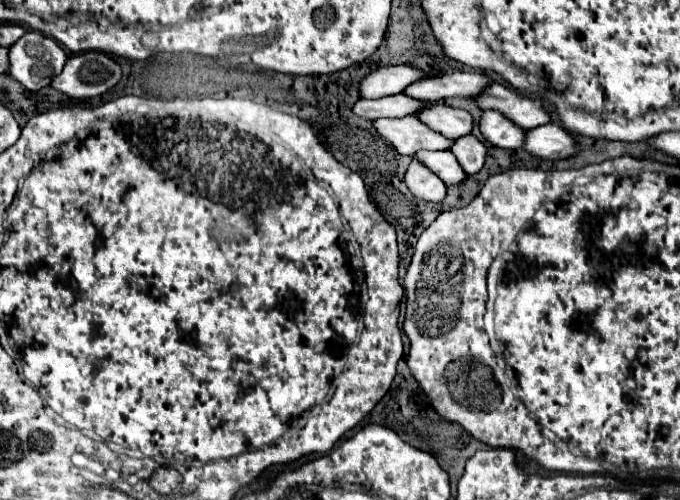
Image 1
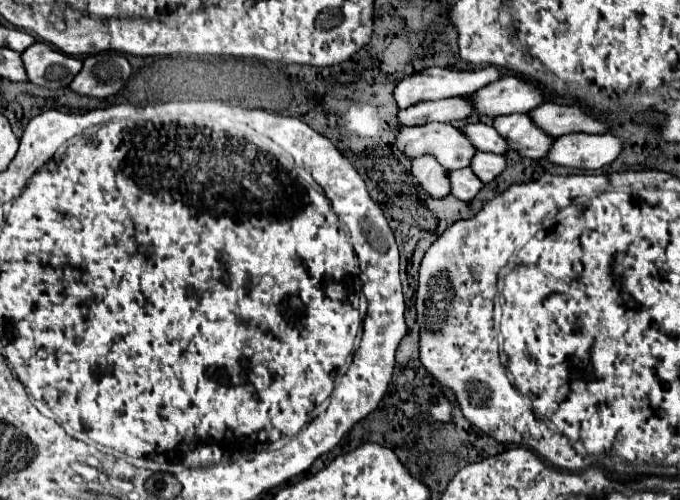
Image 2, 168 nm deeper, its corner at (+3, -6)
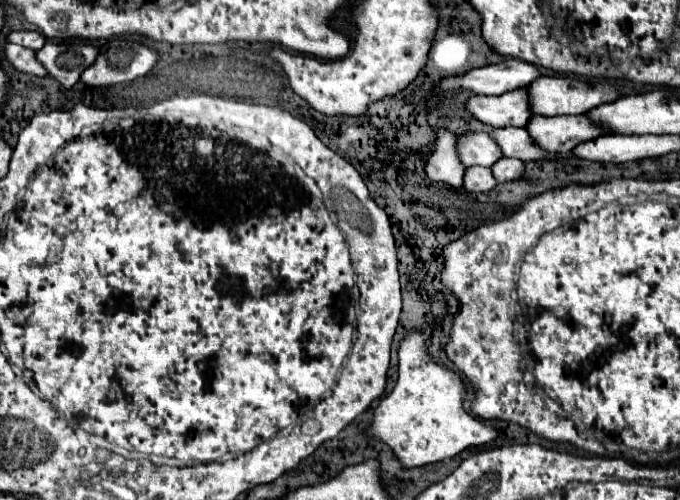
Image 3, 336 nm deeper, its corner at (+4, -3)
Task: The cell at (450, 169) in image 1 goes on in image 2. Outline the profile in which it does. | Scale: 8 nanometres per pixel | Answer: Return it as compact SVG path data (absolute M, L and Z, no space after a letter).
M469 167L449 171L449 179L451 179L451 193L461 201L471 201L483 187L479 177Z

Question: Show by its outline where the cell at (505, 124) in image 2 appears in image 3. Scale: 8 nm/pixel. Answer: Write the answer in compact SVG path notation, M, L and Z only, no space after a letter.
M534 114L534 116L530 116L526 130L532 136L532 142L550 154L568 154L576 144L606 134L606 132L602 132L600 126L592 124L586 116L538 116L538 114Z

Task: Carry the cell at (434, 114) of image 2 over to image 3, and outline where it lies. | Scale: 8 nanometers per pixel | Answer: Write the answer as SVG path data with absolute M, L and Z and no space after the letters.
M522 90L504 92L500 96L470 96L466 102L466 112L492 128L526 126L532 116L528 96Z

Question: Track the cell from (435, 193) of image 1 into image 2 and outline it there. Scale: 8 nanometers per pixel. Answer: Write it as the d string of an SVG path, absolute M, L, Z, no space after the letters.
M425 153L421 157L413 159L413 175L417 177L417 181L421 183L421 187L431 195L431 197L445 197L451 193L451 183L447 177L447 169L439 165L439 161Z

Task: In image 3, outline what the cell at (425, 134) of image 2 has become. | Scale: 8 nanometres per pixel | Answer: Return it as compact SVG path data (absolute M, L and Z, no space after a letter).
M462 132L456 136L456 152L460 156L460 162L470 166L492 166L498 158L502 158L502 152L494 138L486 132Z

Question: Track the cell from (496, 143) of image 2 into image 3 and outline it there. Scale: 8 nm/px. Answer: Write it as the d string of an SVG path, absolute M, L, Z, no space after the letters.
M494 128L492 130L492 138L496 140L496 144L500 146L502 154L506 158L518 158L522 162L528 160L538 160L538 158L554 158L556 154L548 154L544 150L540 150L528 136L528 132L524 128Z

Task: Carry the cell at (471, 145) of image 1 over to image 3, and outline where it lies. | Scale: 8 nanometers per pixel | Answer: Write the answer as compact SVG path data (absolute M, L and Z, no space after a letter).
M500 158L500 160L496 160L496 164L492 164L490 170L498 182L508 182L508 180L516 180L524 174L524 162L516 160L516 158Z

